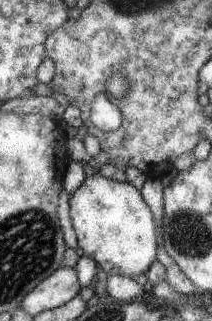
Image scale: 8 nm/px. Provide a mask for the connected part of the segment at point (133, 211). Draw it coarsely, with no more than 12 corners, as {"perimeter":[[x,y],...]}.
{"perimeter":[[95,174],[69,195],[79,251],[133,278],[157,258],[151,209]]}

